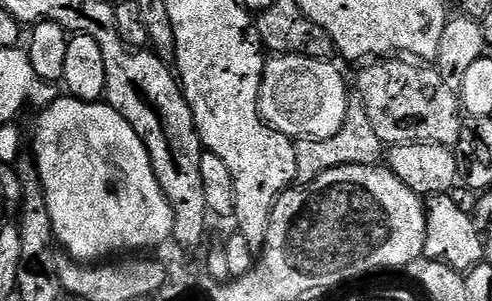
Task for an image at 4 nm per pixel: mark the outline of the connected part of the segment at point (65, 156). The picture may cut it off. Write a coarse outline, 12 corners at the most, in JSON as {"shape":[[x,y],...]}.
{"shape":[[61,96],[32,157],[57,245],[98,264],[171,241],[140,136]]}

